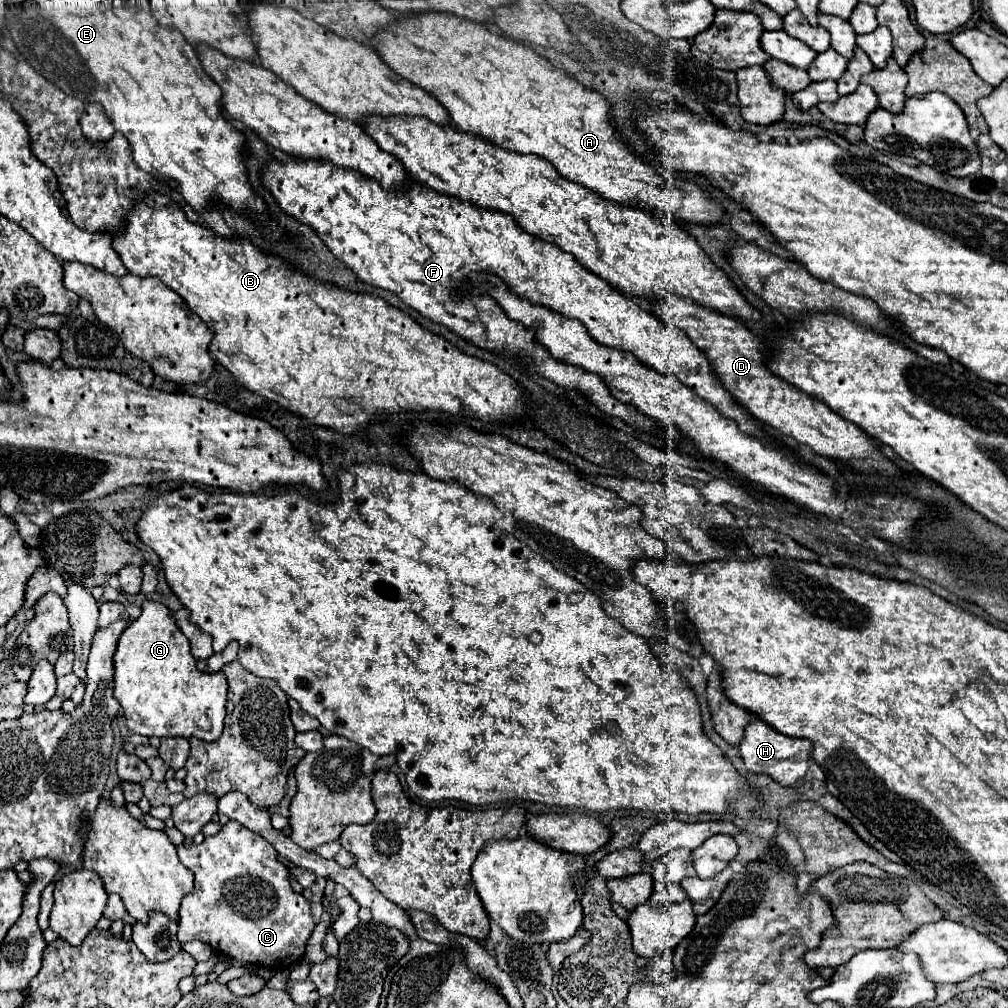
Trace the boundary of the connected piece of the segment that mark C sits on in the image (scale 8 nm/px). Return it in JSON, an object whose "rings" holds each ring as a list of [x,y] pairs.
{"rings":[[[227,822],[215,836],[207,836],[199,846],[179,846],[177,850],[179,860],[195,874],[195,890],[181,902],[179,942],[203,940],[215,952],[221,952],[241,964],[289,968],[301,960],[305,944],[315,928],[311,904],[303,894],[293,892],[287,866],[265,838],[247,830],[239,822]]]}

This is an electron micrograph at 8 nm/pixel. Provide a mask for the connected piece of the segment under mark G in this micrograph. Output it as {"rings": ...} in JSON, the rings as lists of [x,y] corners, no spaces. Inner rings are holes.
{"rings":[[[145,600],[141,616],[121,634],[115,652],[115,698],[119,700],[127,728],[143,736],[195,736],[215,740],[221,736],[227,704],[227,680],[223,672],[199,672],[187,638],[177,628],[173,614],[161,602]]]}

